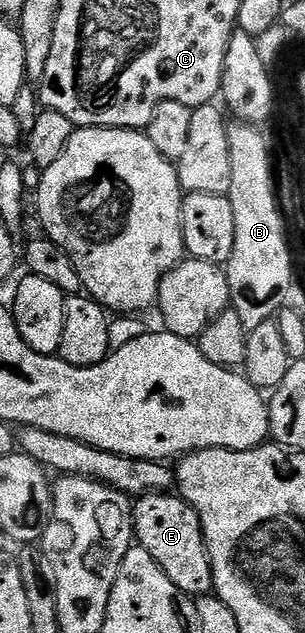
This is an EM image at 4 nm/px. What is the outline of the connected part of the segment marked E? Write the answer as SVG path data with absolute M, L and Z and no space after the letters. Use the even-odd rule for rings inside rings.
M150 493L140 496L133 504L133 533L140 547L147 549L147 553L155 557L159 569L163 569L163 573L171 577L171 585L178 587L184 595L200 597L213 591L213 574L207 557L199 513L195 513L190 503L173 493Z

